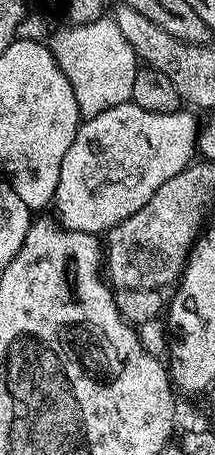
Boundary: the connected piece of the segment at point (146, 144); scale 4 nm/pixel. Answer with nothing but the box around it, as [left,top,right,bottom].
[54,101,198,236]

